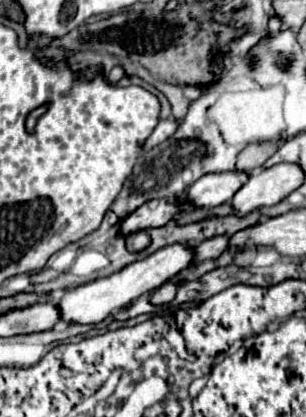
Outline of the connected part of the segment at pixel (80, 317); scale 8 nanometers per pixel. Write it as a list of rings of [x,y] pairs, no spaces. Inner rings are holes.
[[[163,247],[161,251],[155,251],[153,255],[141,259],[141,261],[135,261],[109,277],[95,279],[91,283],[69,289],[57,303],[59,317],[67,323],[81,323],[81,325],[103,321],[113,311],[125,307],[127,303],[135,301],[137,297],[141,297],[145,293],[155,291],[157,287],[167,283],[171,277],[175,277],[179,271],[187,269],[189,267],[189,251],[193,251],[193,249],[191,247]]]

